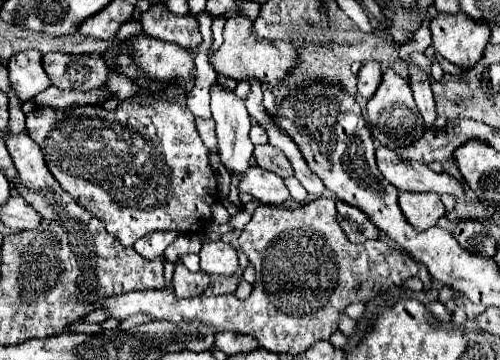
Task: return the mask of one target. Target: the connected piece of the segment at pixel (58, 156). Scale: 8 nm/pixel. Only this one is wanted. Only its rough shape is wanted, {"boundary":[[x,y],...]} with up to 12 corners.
{"boundary":[[170,84],[32,110],[60,186],[124,246],[220,198]]}

